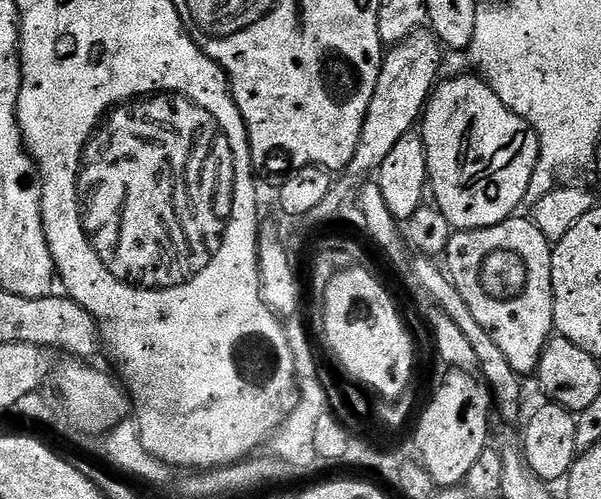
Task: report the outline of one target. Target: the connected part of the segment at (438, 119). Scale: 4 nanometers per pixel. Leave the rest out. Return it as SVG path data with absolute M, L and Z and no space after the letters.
M464 74L437 83L422 117L430 192L436 195L440 210L421 205L404 230L407 243L429 258L441 257L447 251L453 229L489 228L509 219L515 213L512 211L524 204L530 174L540 160L538 134L532 127L504 105L479 75L460 75Z

